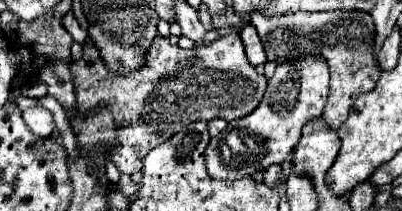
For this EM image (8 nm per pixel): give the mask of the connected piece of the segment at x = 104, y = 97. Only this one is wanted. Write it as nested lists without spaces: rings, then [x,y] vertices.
[[[158,33],[146,49],[140,69],[128,73],[112,73],[92,41],[86,41],[82,47],[84,57],[70,65],[78,113],[90,115],[106,103],[116,123],[116,145],[108,149],[108,159],[120,173],[128,175],[140,171],[144,155],[168,141],[182,127],[200,119],[212,121],[214,117],[226,121],[240,119],[256,109],[266,89],[266,77],[258,75],[248,63],[238,33],[228,33],[188,51],[172,45],[168,37]]]

